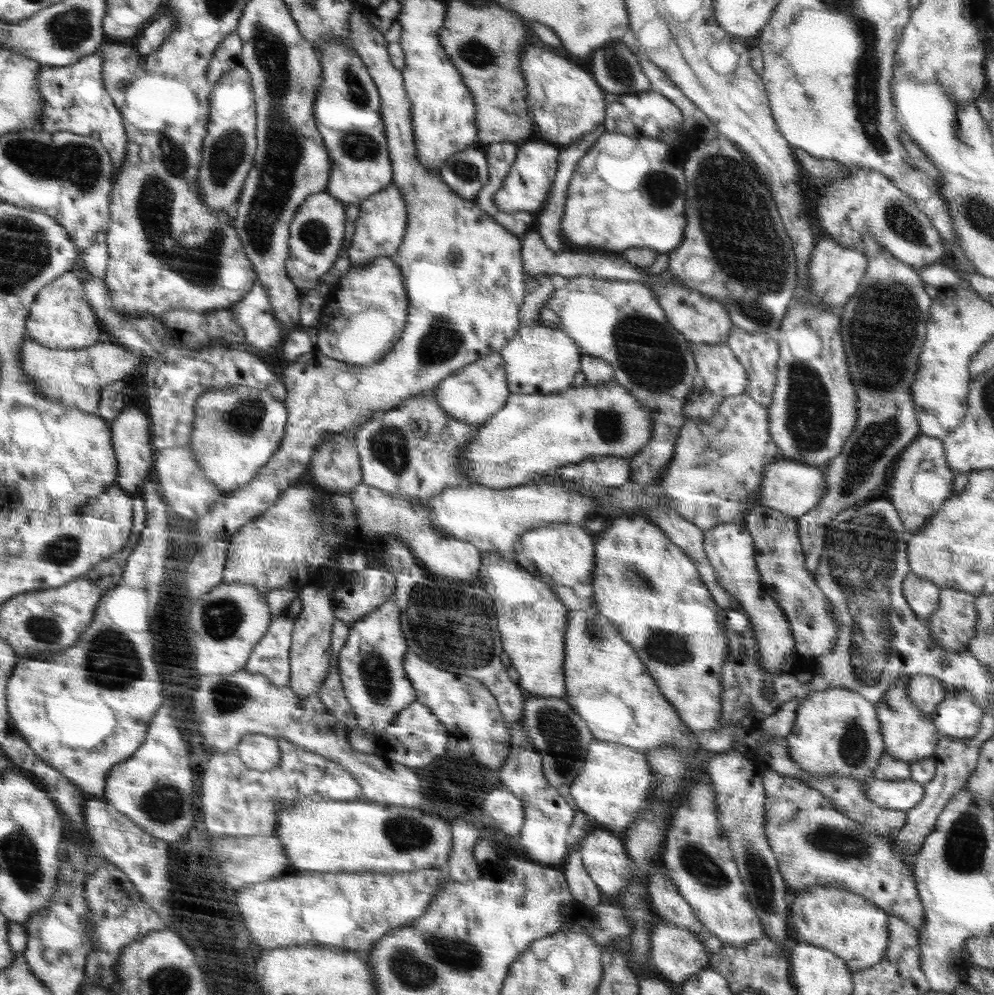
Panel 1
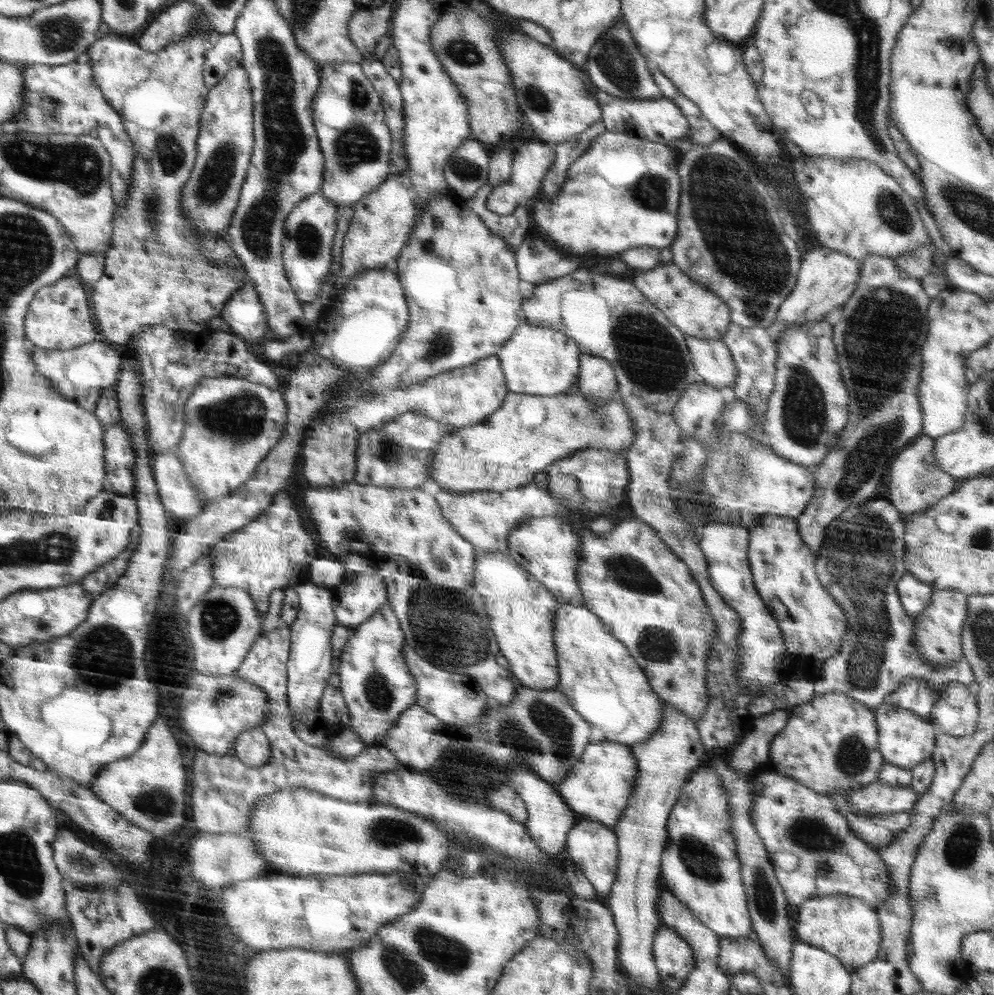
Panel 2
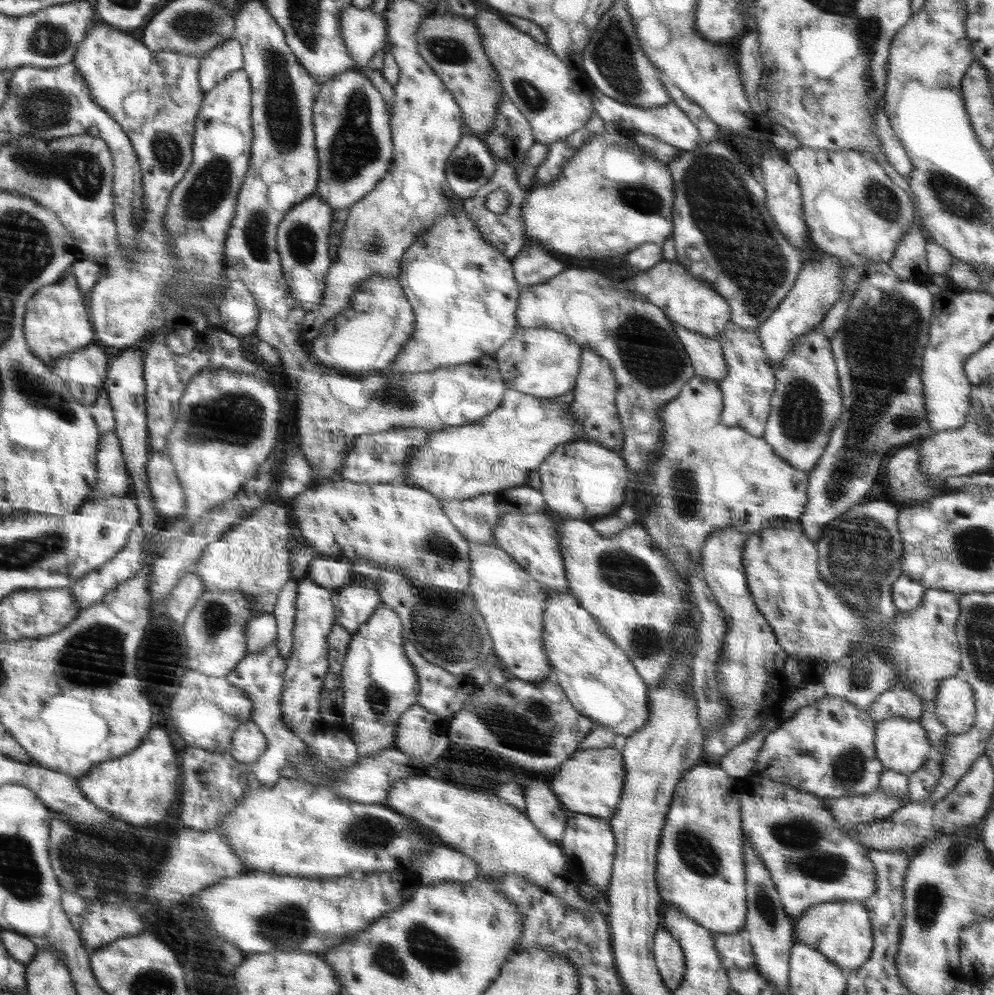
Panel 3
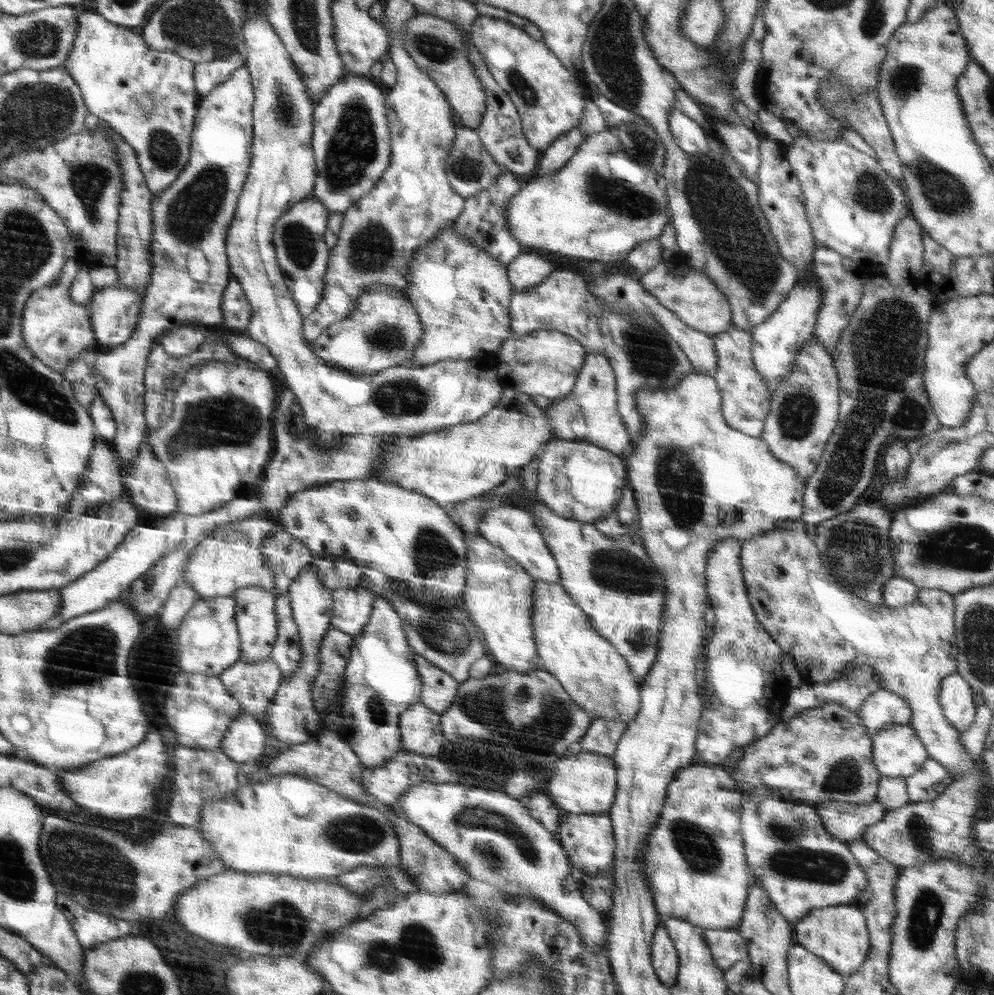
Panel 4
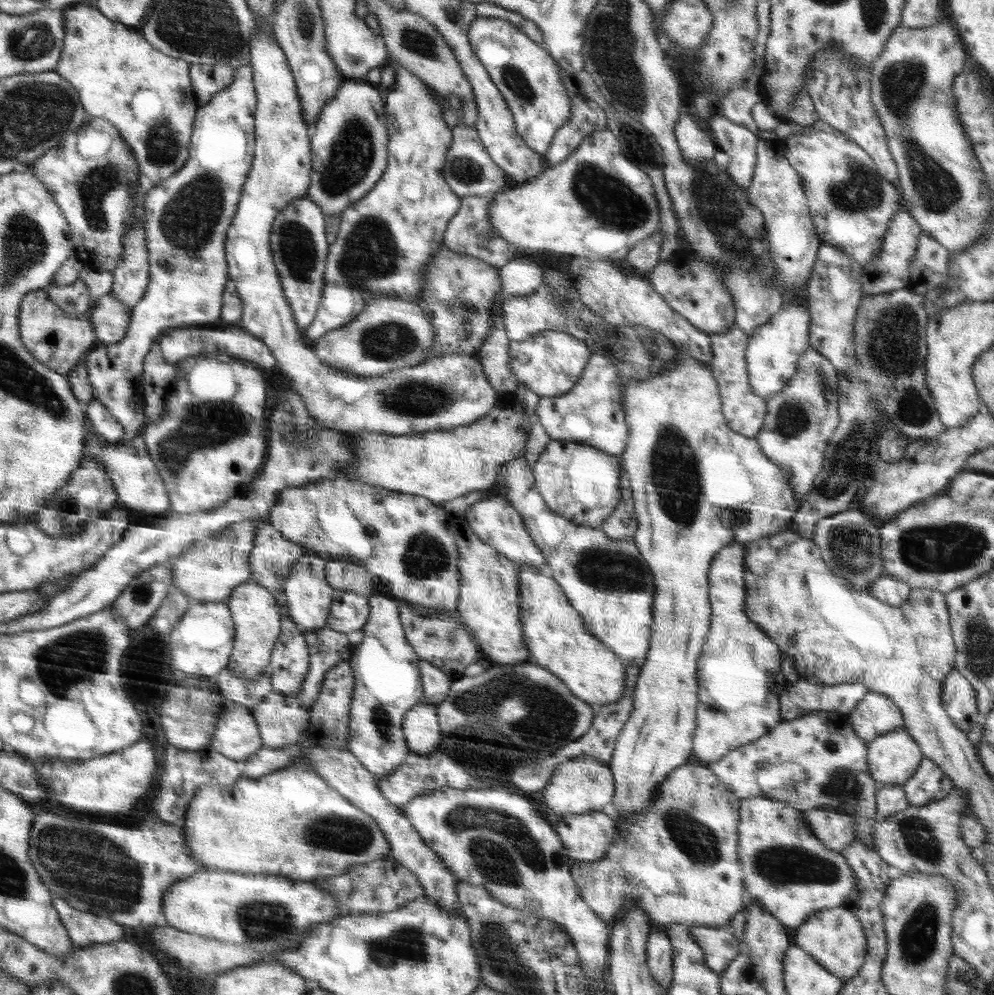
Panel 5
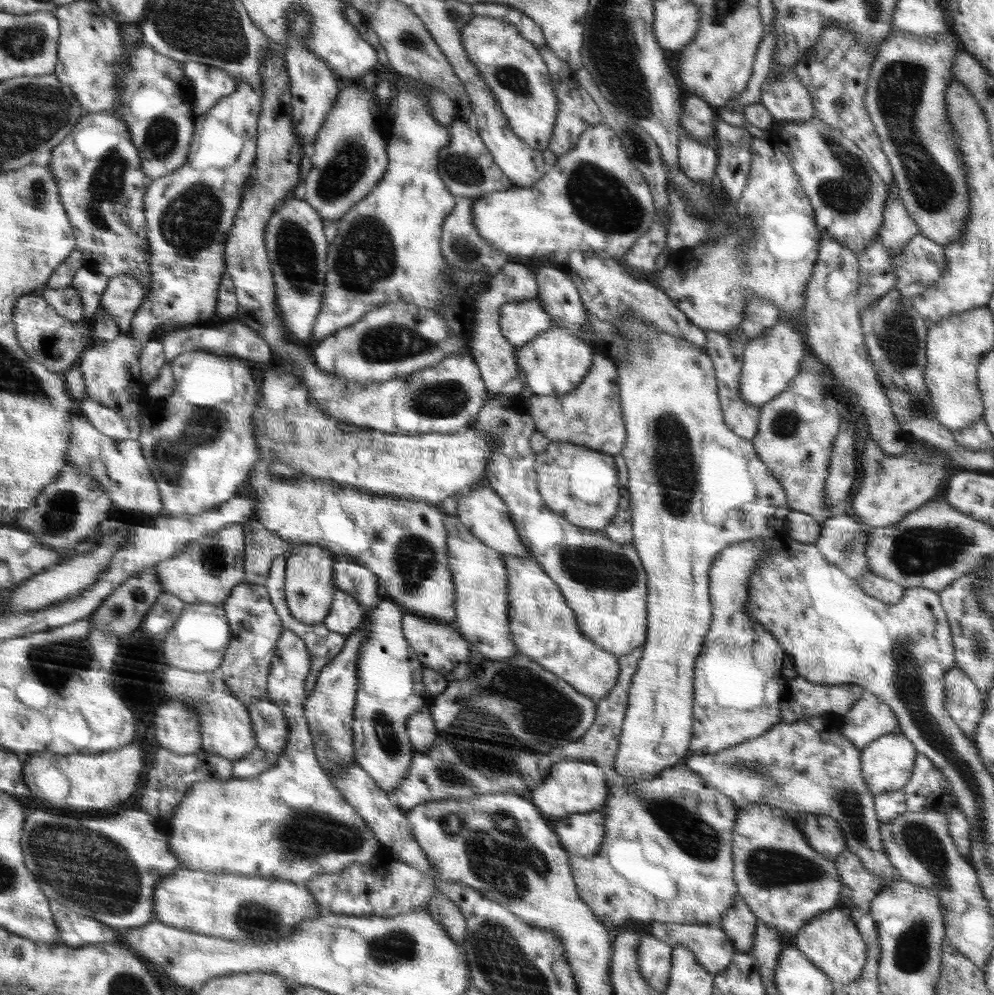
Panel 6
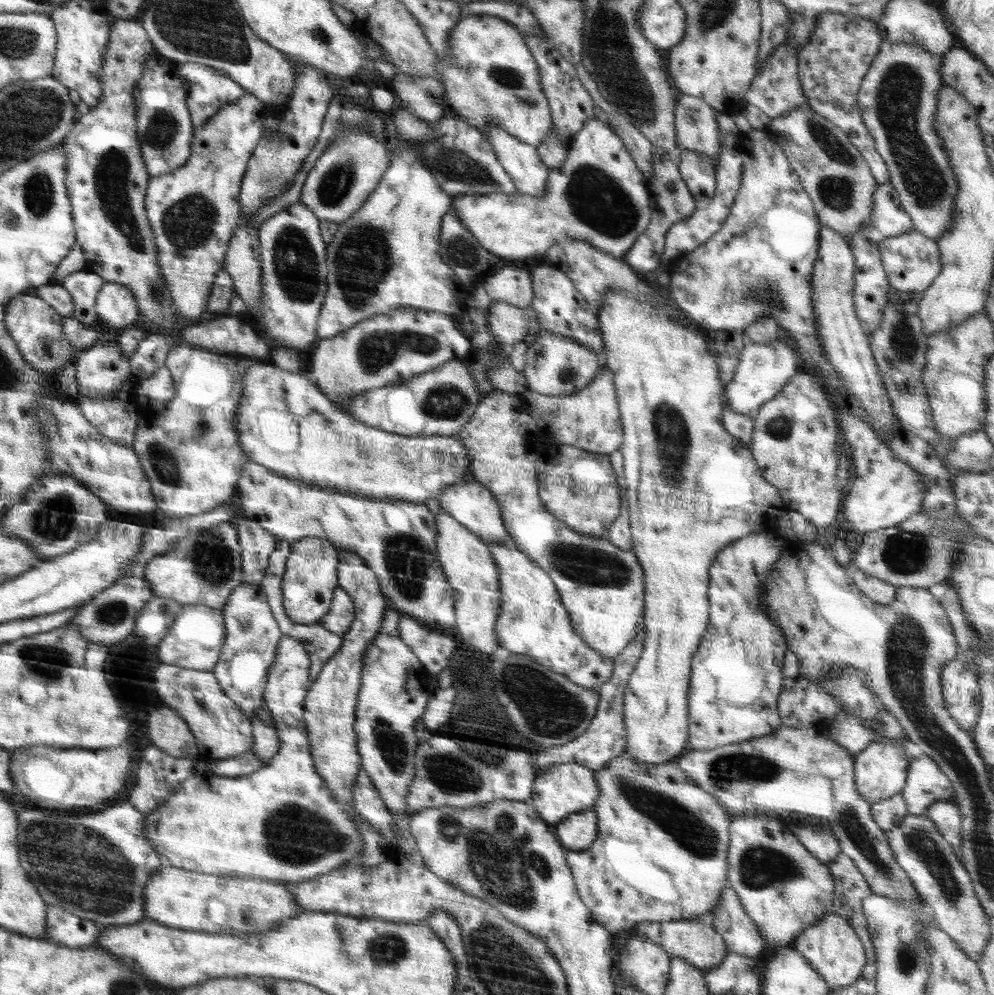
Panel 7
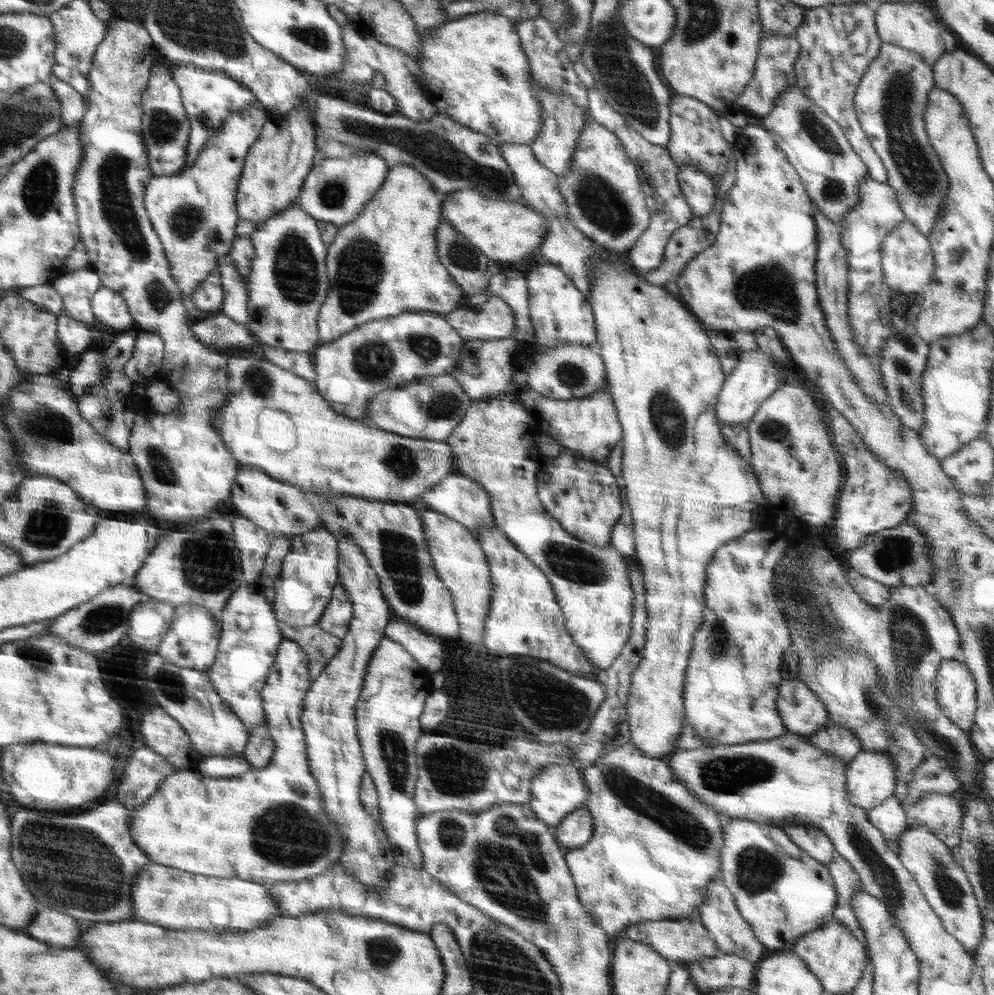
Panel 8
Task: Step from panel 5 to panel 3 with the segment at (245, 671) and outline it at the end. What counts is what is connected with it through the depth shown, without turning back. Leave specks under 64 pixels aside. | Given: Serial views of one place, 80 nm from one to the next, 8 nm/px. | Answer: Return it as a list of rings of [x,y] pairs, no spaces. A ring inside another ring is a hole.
[[[244,594],[252,616],[245,624],[247,654],[261,652],[277,640],[277,620],[272,613],[259,613],[253,607],[253,598]]]

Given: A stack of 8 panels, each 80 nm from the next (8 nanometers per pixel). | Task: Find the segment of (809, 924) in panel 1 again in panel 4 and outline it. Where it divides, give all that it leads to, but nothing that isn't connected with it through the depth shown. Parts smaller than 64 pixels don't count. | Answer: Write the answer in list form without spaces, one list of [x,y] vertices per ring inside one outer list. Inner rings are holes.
[[[852,904],[814,908],[794,925],[794,942],[819,956],[844,978],[858,971],[870,950],[865,918],[862,911]]]

